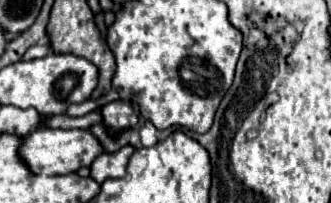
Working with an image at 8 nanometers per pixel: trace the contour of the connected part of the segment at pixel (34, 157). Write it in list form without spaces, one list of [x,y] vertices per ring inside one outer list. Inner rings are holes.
[[[38,128],[28,132],[20,144],[20,158],[34,174],[70,174],[82,166],[90,166],[98,154],[102,154],[102,146],[88,130]]]

